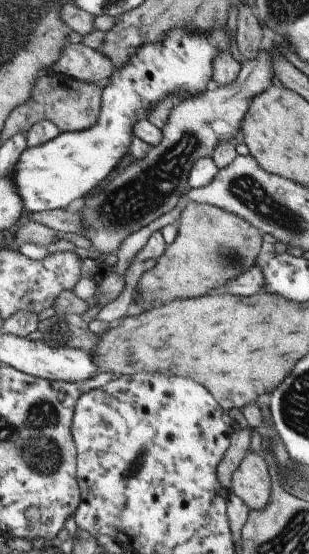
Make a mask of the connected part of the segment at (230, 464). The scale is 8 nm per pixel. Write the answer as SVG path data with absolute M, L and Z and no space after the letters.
M238 425L231 436L229 450L227 450L220 466L217 468L218 482L221 486L231 489L232 475L238 463L241 462L250 447L253 428L241 429Z

